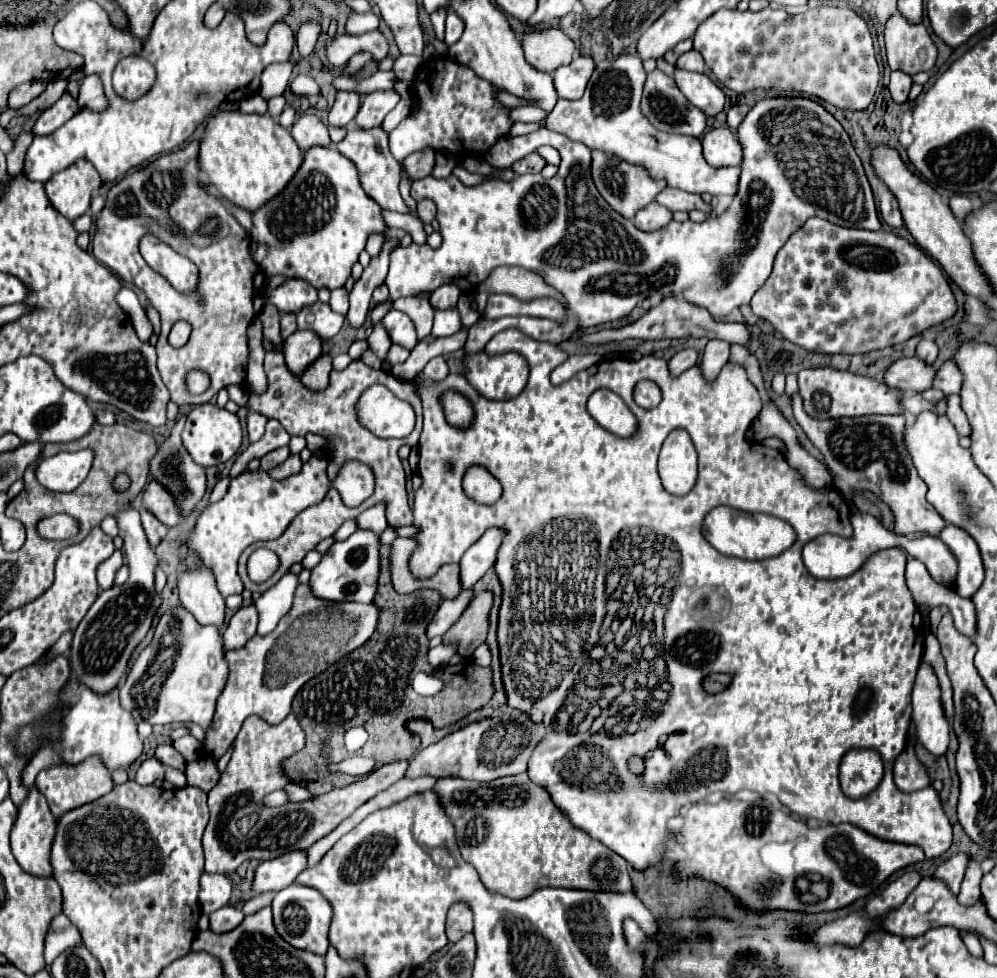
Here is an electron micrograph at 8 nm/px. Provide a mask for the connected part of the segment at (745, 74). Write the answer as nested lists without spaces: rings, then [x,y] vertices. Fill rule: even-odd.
[[[765,8],[759,12],[717,10],[697,28],[693,50],[701,52],[715,78],[737,94],[745,94],[753,88],[765,88],[779,94],[821,98],[845,110],[863,110],[869,106],[879,86],[879,66],[875,60],[871,32],[865,20],[849,8],[809,8],[797,16],[787,14],[783,8]]]

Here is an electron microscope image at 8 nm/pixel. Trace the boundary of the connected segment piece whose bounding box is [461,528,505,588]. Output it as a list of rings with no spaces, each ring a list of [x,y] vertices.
[[[489,528],[461,558],[461,584],[463,588],[471,588],[497,560],[497,552],[501,548],[501,540],[505,532],[499,528]]]

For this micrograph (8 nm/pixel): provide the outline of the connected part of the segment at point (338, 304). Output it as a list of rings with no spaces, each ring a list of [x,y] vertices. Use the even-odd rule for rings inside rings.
[[[345,288],[333,290],[333,292],[331,292],[331,302],[329,302],[329,306],[333,308],[333,312],[345,316],[347,310],[349,310],[349,292],[347,292]]]

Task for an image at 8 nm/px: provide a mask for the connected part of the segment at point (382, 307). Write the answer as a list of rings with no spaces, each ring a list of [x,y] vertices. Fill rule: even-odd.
[[[387,300],[383,303],[376,305],[369,313],[369,317],[374,325],[381,322],[389,309],[392,307],[392,301]]]

